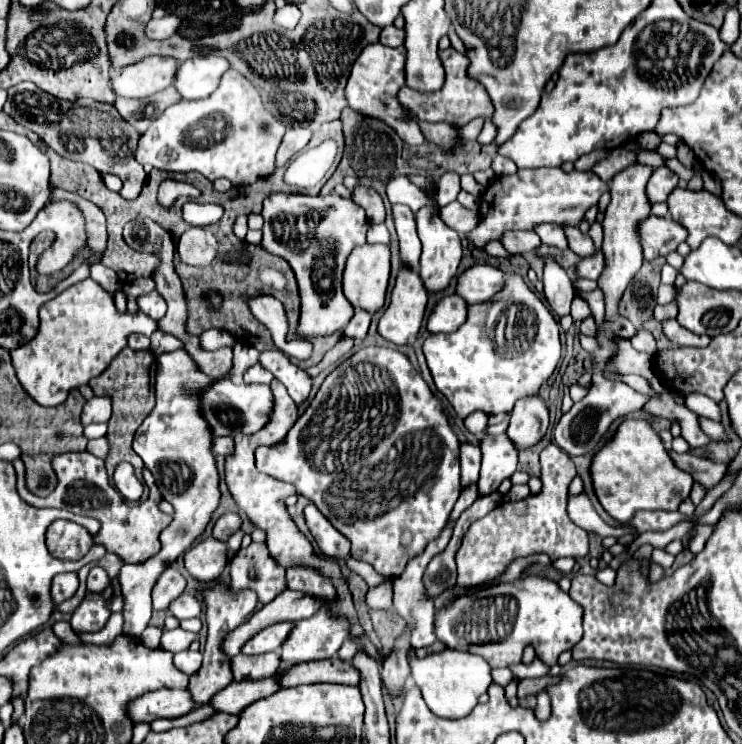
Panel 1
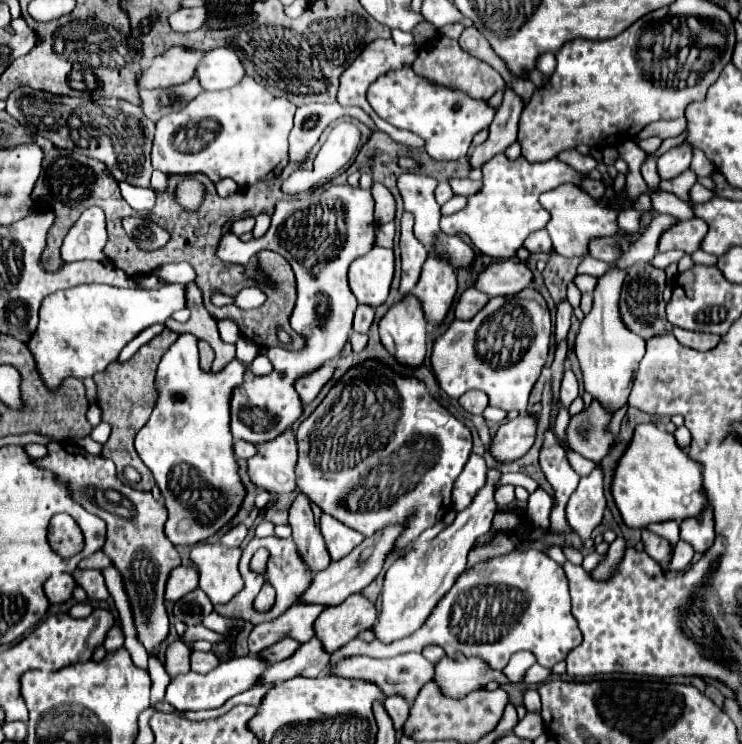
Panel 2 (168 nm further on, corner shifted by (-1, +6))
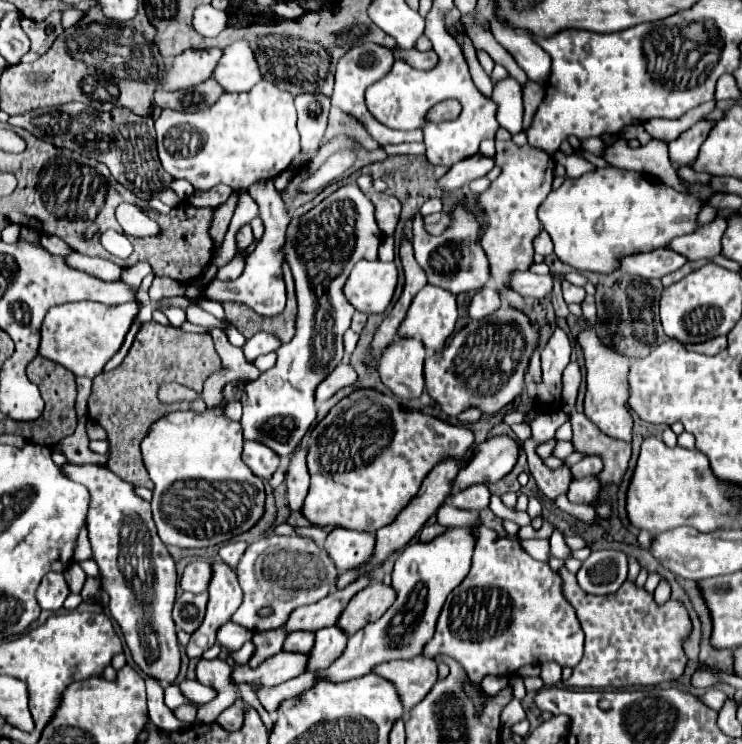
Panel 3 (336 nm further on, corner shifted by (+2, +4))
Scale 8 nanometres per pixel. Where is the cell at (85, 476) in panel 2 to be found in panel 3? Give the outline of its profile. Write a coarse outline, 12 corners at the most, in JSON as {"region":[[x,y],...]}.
{"region":[[96,464],[92,558],[134,662],[174,684],[176,566],[150,502]]}

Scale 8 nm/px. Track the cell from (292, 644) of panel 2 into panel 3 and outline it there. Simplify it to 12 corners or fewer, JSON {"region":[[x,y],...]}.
{"region":[[292,632],[282,650],[306,654],[314,644],[312,632]]}

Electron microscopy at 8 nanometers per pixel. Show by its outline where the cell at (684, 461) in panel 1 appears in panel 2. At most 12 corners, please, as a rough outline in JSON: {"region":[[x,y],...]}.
{"region":[[713,510],[683,520],[681,540],[705,554],[715,540]]}

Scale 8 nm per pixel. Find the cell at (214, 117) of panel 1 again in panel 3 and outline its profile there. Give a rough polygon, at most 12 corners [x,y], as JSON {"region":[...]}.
{"region":[[270,82],[156,120],[162,168],[196,190],[272,180],[300,152]]}

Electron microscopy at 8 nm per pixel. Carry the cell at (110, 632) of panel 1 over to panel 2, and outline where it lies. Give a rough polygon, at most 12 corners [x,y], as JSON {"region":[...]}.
{"region":[[119,624],[109,630],[105,650],[115,652],[123,646],[123,632]]}

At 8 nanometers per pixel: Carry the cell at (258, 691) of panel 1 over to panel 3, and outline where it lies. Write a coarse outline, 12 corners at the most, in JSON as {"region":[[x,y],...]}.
{"region":[[336,626],[318,630],[310,672],[342,654],[348,636]]}

